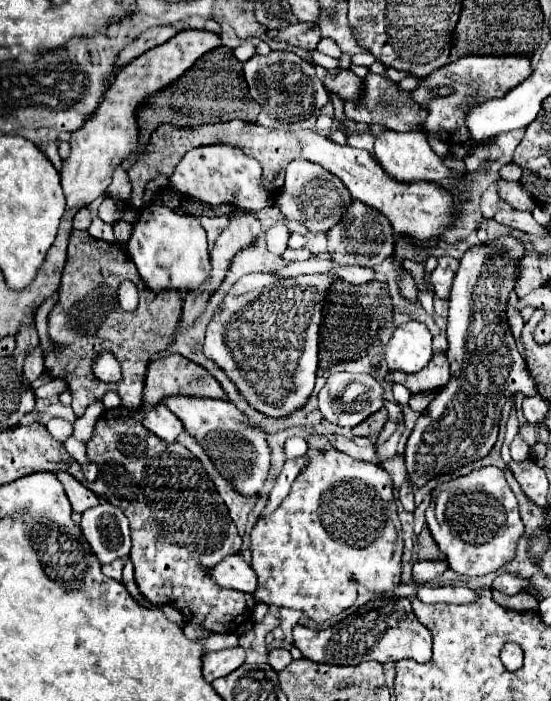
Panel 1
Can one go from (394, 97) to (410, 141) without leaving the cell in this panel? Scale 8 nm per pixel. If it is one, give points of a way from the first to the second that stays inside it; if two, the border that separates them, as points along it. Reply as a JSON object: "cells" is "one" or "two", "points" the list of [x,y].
{"cells":"two","points":[[385,129],[400,132],[412,130],[424,132],[432,150],[441,158]]}

